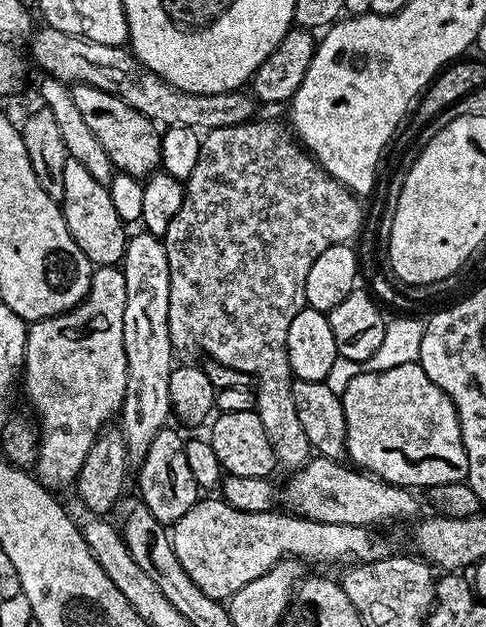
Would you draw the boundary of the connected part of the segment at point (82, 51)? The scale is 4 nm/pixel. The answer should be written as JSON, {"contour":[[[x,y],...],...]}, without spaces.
{"contour":[[[47,25],[41,28],[40,32],[37,30],[31,36],[32,59],[44,70],[45,76],[59,79],[60,82],[69,85],[94,85],[94,89],[102,89],[118,97],[126,105],[130,105],[130,109],[138,109],[138,113],[142,113],[157,125],[163,125],[165,128],[194,127],[209,132],[247,123],[257,114],[255,111],[258,110],[258,104],[247,90],[210,95],[179,91],[174,89],[174,85],[162,81],[162,77],[146,69],[146,65],[139,63],[127,46],[98,45],[98,41],[62,33],[62,29],[54,29]]]}

